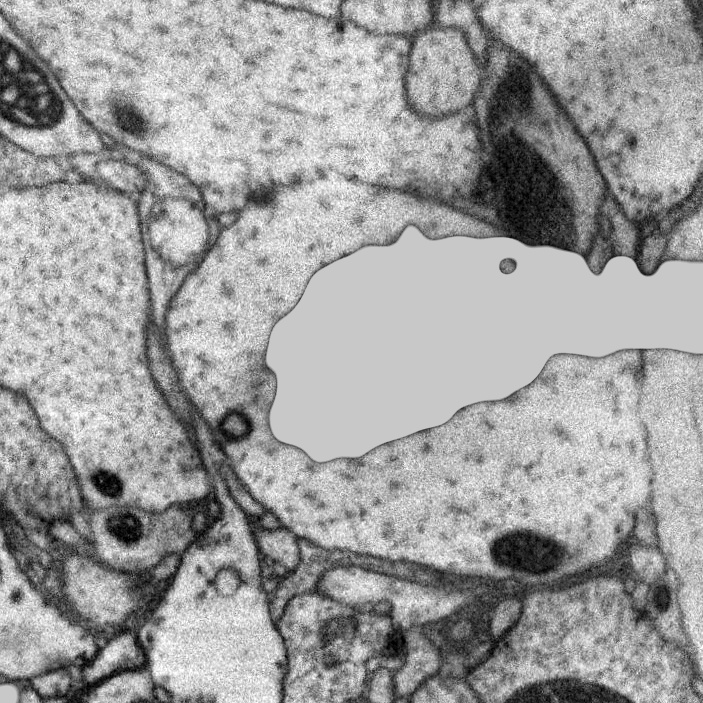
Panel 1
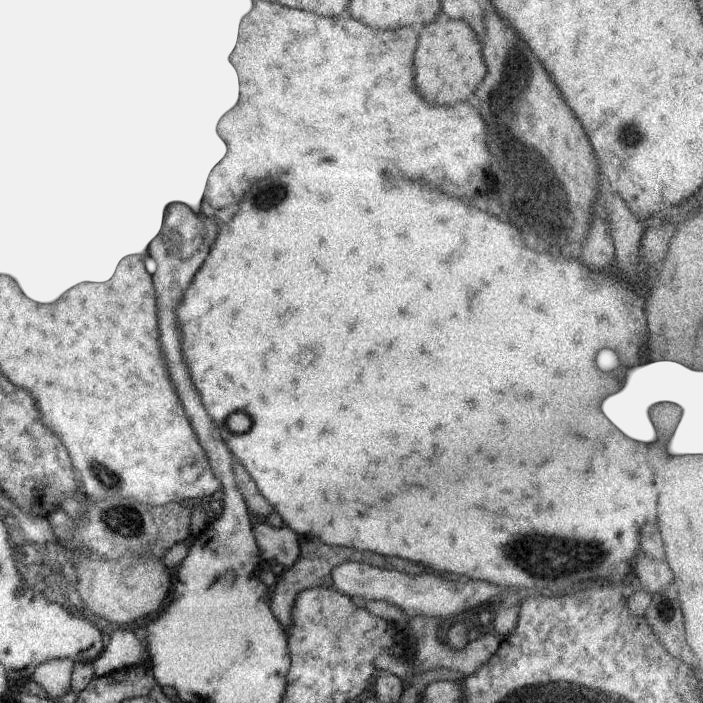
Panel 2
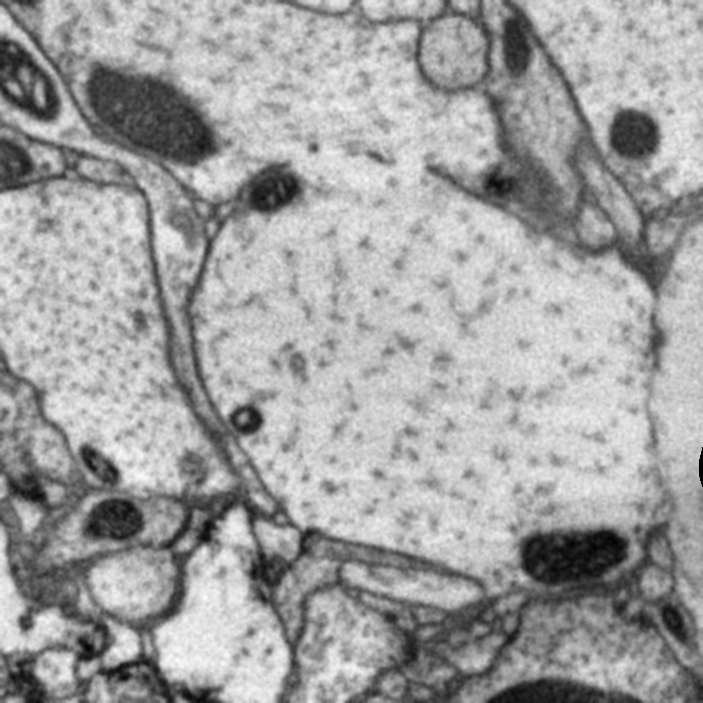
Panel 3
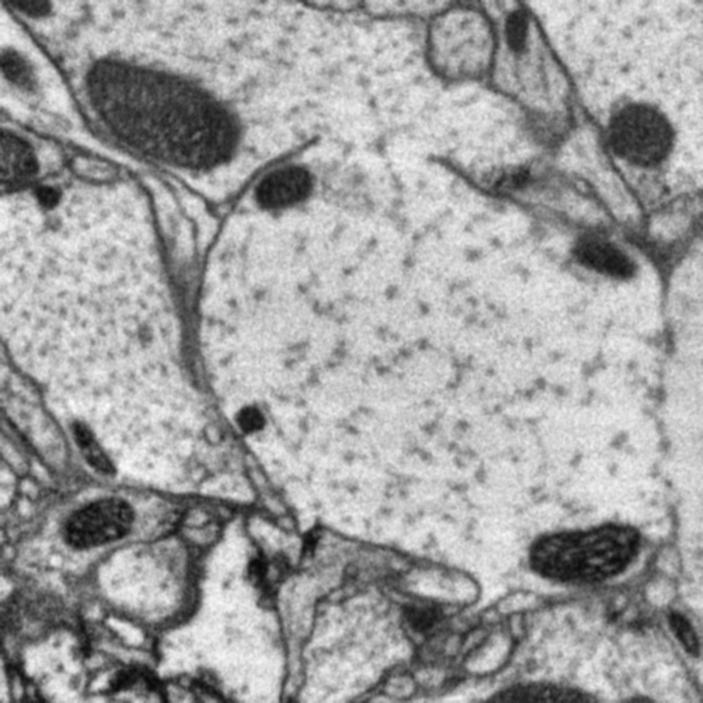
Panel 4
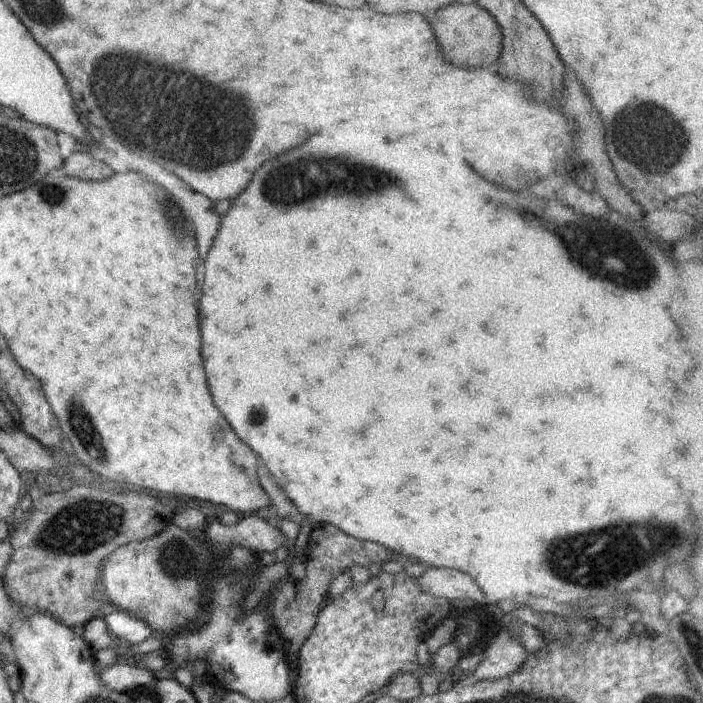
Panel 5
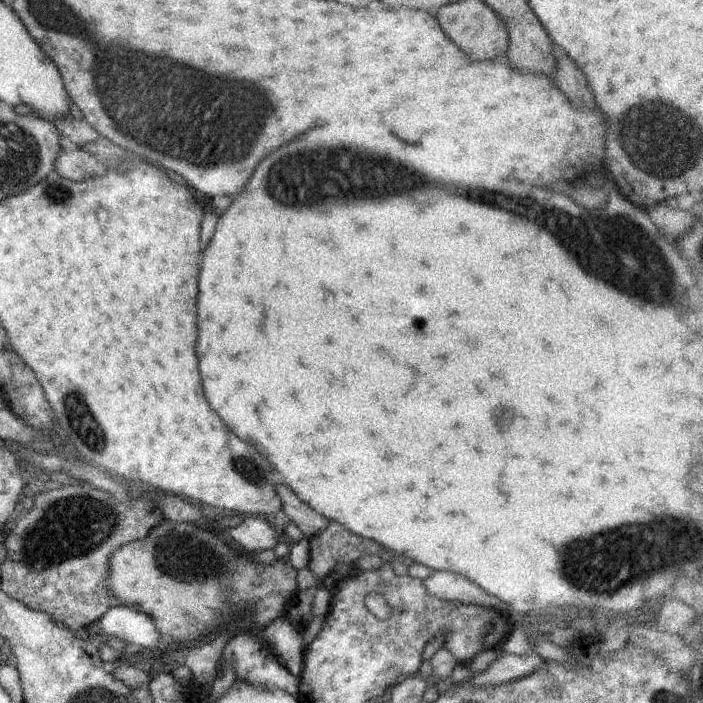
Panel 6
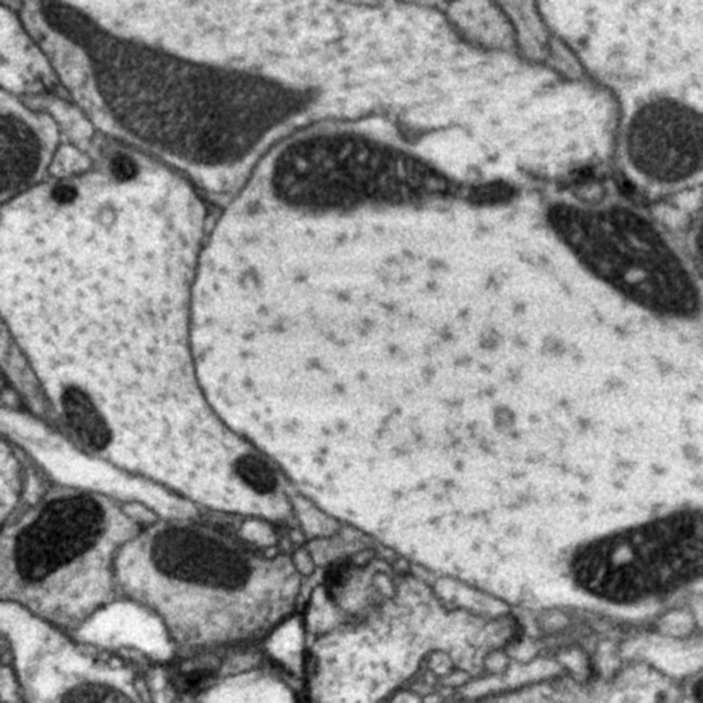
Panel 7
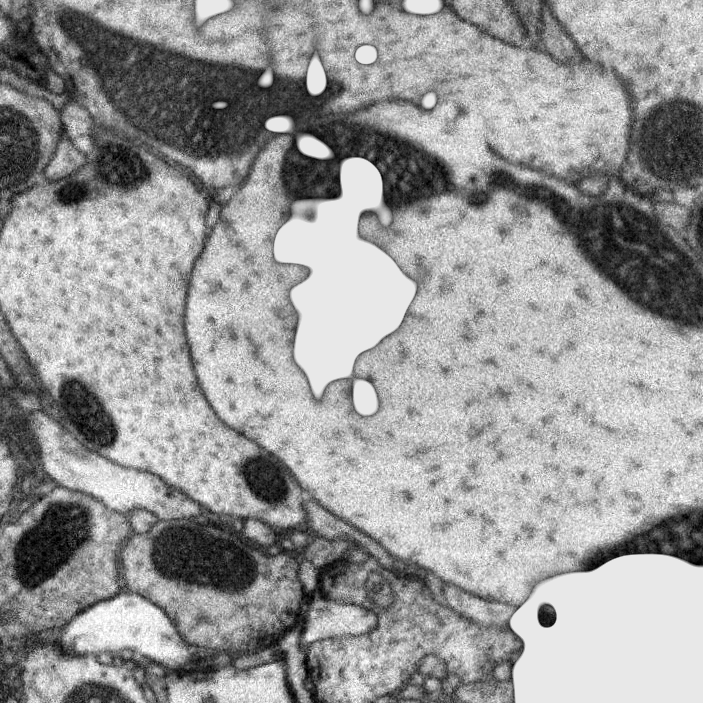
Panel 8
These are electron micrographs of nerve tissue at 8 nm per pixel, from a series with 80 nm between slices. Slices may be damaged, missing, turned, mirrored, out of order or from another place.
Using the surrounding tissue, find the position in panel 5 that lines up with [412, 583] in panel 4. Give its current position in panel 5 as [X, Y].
[412, 583]

